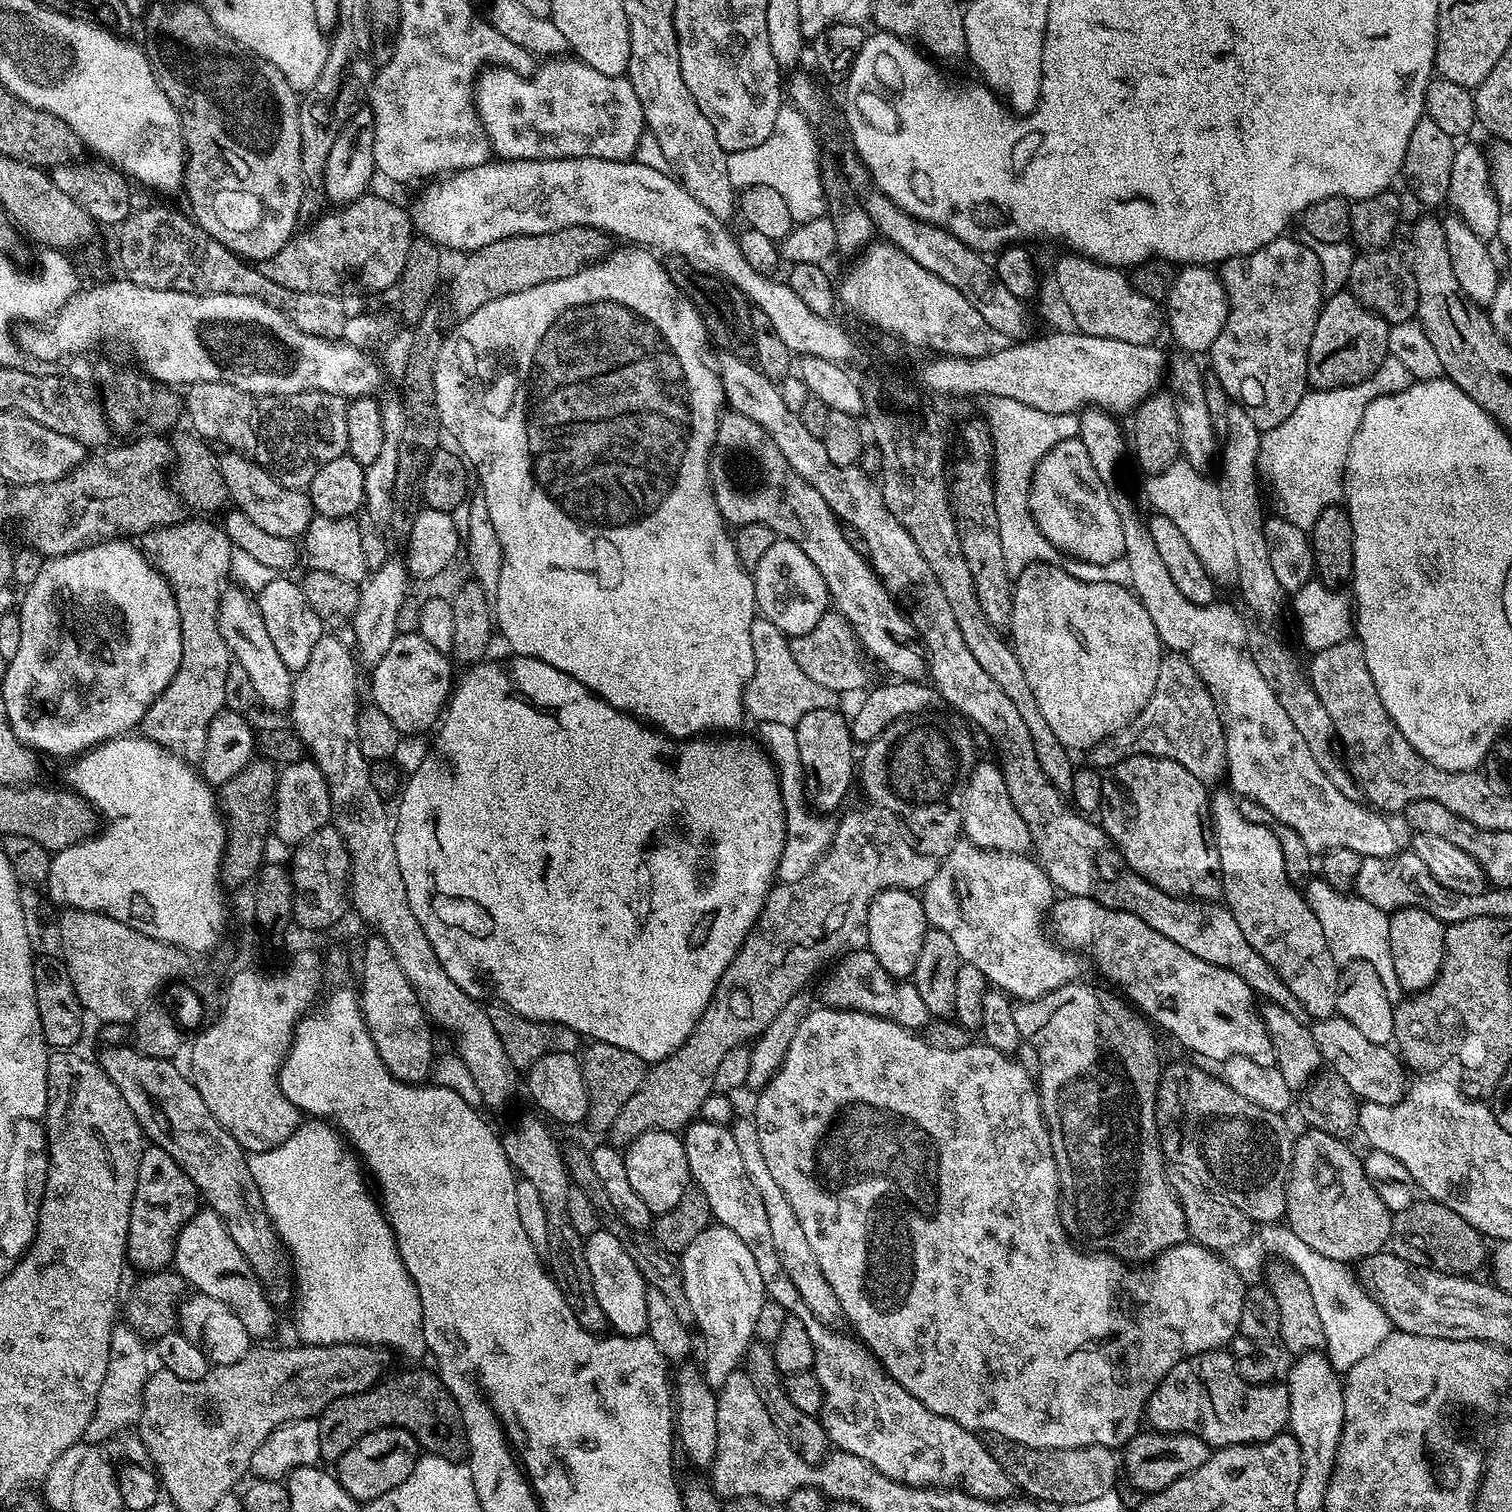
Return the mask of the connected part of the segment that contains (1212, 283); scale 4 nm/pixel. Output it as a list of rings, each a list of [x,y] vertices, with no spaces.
[[[1184,266],[1176,273],[1176,281],[1166,301],[1166,328],[1172,331],[1177,349],[1188,354],[1207,353],[1228,317],[1228,299],[1219,275],[1208,266]]]

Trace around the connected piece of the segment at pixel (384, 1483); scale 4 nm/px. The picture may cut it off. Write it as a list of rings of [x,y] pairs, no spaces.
[[[379,1428],[358,1438],[358,1442],[354,1442],[354,1446],[350,1446],[350,1450],[346,1450],[346,1454],[342,1454],[342,1458],[335,1461],[334,1475],[346,1490],[346,1494],[361,1502],[371,1502],[394,1490],[394,1486],[402,1486],[402,1482],[410,1478],[421,1455],[420,1445],[406,1430]]]

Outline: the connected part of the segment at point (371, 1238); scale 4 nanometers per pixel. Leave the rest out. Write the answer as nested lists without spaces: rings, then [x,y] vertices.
[[[301,1123],[278,1147],[248,1156],[250,1178],[254,1178],[272,1229],[290,1257],[290,1268],[294,1273],[296,1332],[308,1346],[368,1344],[393,1353],[401,1352],[416,1360],[426,1352],[422,1302],[406,1266],[400,1261],[392,1226],[374,1199],[373,1189],[357,1157],[342,1140],[340,1145],[334,1133],[318,1125],[321,1123],[308,1123],[312,1124]]]

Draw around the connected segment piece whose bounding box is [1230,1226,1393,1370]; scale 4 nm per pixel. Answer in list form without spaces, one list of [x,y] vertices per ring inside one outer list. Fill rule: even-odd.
[[[1264,1226],[1255,1234],[1244,1240],[1230,1253],[1230,1263],[1237,1276],[1245,1282],[1255,1281],[1256,1275],[1264,1268],[1264,1259],[1271,1252],[1277,1252],[1286,1260],[1287,1267],[1300,1275],[1306,1282],[1308,1292],[1314,1302],[1314,1310],[1318,1310],[1318,1318],[1322,1318],[1322,1330],[1326,1355],[1337,1369],[1353,1368],[1370,1350],[1375,1348],[1393,1331],[1392,1324],[1386,1318],[1382,1306],[1364,1289],[1355,1275],[1347,1271],[1345,1265],[1336,1260],[1326,1258],[1326,1254],[1318,1254],[1318,1250],[1310,1250],[1298,1234],[1294,1234],[1287,1226]]]

